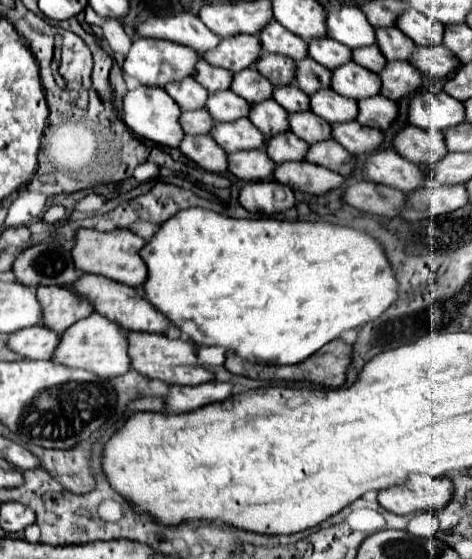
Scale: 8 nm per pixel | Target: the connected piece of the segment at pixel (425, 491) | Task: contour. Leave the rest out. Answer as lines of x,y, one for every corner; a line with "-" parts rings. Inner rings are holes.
413,474
413,478
409,478
409,482
405,486
391,486
391,488
381,490
377,500
387,512
393,512
393,514
417,514
417,512
425,512
425,510
437,512
451,502
453,492
455,492
455,486
447,476
429,478
425,474

